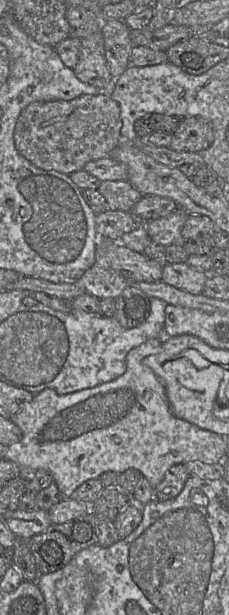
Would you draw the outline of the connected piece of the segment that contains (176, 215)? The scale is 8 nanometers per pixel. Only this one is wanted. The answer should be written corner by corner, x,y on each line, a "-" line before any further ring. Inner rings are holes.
179,207
164,217
145,222
150,239
164,247
172,244
184,246
186,239
181,232
189,215

